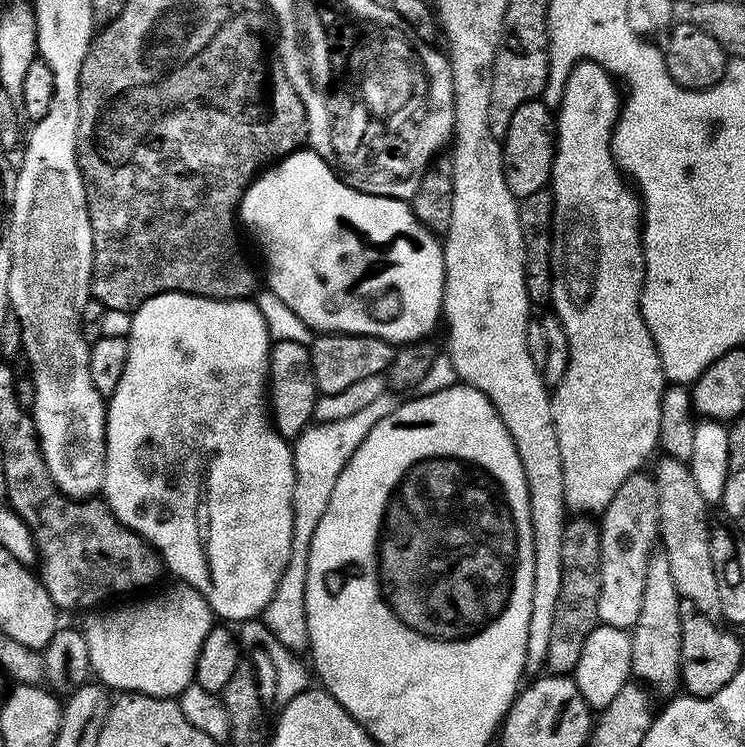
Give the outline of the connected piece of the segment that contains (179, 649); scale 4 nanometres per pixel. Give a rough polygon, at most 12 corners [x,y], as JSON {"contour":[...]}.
{"contour":[[183,582],[82,624],[105,689],[176,698],[214,613]]}

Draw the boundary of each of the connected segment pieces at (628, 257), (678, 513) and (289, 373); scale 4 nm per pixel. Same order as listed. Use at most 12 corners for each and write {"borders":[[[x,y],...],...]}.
{"borders":[[[570,70],[550,191],[564,502],[658,448],[642,205],[617,81]],[[685,461],[654,479],[662,555],[681,601],[719,617],[709,501]],[[307,343],[268,350],[270,415],[292,442],[313,423],[316,383]]]}

